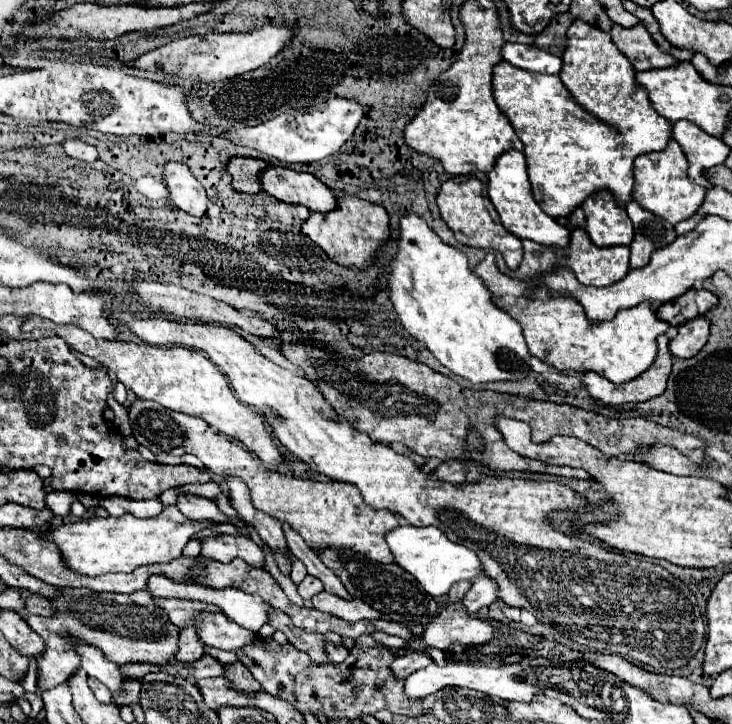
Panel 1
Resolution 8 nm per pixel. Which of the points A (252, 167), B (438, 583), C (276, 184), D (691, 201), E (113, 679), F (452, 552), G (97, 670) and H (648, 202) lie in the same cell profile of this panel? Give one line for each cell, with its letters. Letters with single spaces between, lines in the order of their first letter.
A
B F
C
D H
E G

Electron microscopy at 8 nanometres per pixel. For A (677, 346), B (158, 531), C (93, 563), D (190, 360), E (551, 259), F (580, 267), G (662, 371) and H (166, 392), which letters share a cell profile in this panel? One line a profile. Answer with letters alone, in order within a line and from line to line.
A
B C
D H
E F
G

